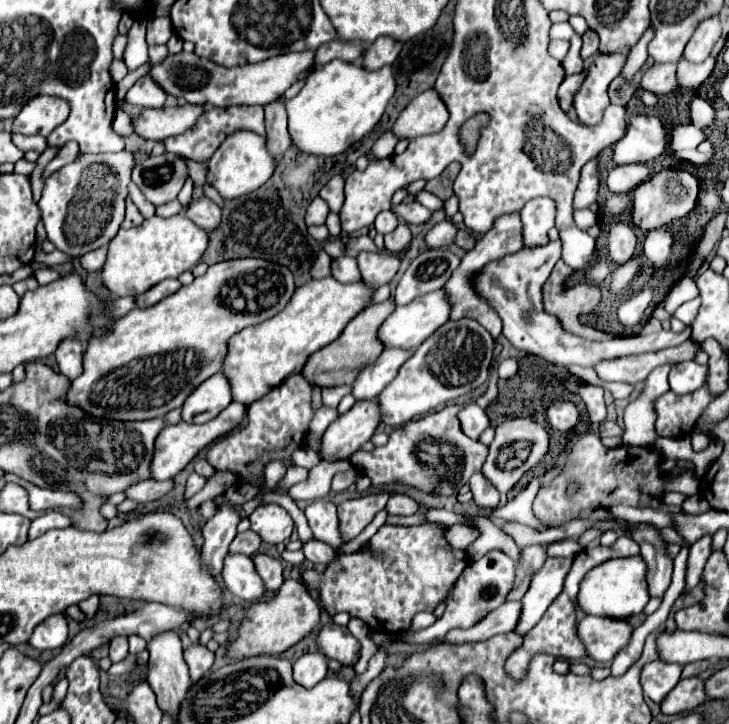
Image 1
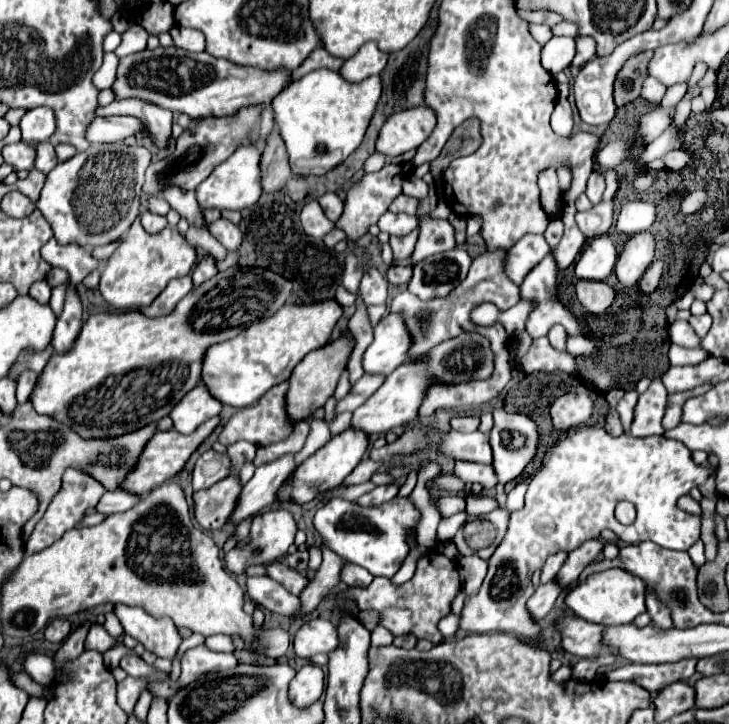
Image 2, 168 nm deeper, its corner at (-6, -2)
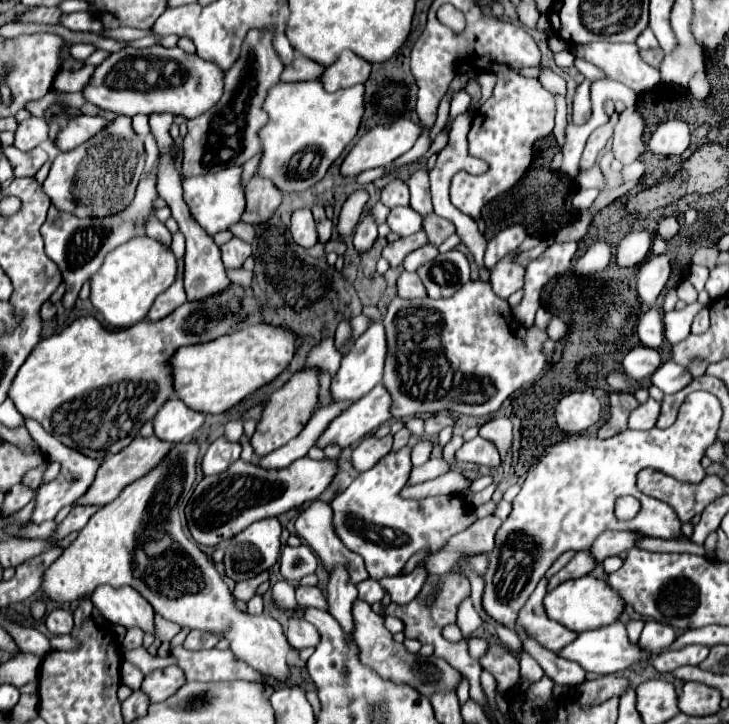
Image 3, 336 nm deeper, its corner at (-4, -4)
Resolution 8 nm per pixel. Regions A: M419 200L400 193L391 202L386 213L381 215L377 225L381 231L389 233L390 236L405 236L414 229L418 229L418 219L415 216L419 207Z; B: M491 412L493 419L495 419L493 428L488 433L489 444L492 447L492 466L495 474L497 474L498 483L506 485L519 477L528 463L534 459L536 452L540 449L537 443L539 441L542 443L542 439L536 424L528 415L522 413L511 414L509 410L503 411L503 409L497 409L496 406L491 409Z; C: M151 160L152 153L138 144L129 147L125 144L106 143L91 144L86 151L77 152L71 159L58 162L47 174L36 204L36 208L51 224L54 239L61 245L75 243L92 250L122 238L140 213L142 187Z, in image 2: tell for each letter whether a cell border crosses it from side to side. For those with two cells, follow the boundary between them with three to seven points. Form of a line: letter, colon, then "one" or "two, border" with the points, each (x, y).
A: two, border (388, 210), (407, 212), (414, 216)
B: one
C: one

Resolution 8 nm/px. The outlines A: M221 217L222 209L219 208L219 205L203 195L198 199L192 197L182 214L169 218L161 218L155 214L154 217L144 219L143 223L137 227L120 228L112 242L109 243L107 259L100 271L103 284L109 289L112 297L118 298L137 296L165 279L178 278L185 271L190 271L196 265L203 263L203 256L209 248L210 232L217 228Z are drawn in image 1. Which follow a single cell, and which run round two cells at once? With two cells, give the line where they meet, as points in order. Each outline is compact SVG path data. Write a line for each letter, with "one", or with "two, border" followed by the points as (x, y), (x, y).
A: two, border (182, 213), (196, 224), (209, 232)

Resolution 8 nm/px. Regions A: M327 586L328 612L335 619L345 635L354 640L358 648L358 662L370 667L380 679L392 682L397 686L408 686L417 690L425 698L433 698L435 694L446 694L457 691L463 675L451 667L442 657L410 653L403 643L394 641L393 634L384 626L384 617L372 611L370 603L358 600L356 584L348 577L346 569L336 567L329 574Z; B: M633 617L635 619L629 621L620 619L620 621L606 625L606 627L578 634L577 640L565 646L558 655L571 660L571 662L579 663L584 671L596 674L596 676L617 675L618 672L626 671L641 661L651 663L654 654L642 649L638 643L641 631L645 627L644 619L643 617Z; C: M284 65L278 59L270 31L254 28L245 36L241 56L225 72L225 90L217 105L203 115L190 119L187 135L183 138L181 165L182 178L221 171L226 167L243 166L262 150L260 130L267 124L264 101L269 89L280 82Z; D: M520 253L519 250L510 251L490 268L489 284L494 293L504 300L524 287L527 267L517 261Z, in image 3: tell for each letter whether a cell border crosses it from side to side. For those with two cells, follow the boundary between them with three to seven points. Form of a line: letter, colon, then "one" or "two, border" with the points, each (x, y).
A: two, border (357, 599), (352, 605), (352, 617), (355, 621), (353, 638)
B: two, border (625, 621), (626, 636), (631, 641), (637, 643)
C: one
D: one

